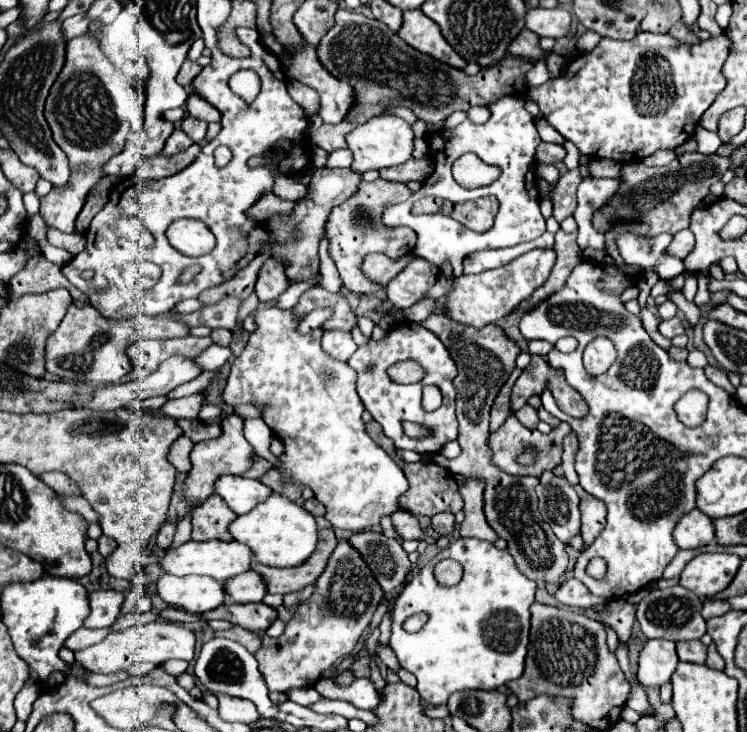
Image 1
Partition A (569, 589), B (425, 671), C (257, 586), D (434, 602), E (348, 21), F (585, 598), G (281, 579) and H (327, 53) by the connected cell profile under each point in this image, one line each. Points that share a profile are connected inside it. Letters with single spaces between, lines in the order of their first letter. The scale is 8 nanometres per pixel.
A F
B D
C
E H
G

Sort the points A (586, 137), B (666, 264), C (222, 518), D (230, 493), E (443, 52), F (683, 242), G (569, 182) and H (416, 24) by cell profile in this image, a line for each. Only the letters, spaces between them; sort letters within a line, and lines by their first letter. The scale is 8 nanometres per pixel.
A
B
C
D
E H
F
G

